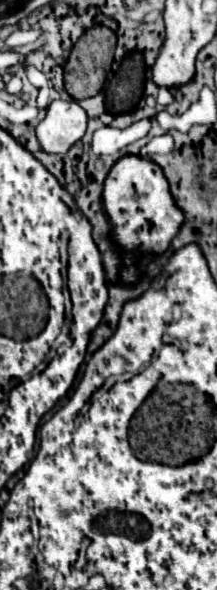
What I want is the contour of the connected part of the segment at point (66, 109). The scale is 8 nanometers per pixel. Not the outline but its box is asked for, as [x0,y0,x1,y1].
[36,99,88,153]

